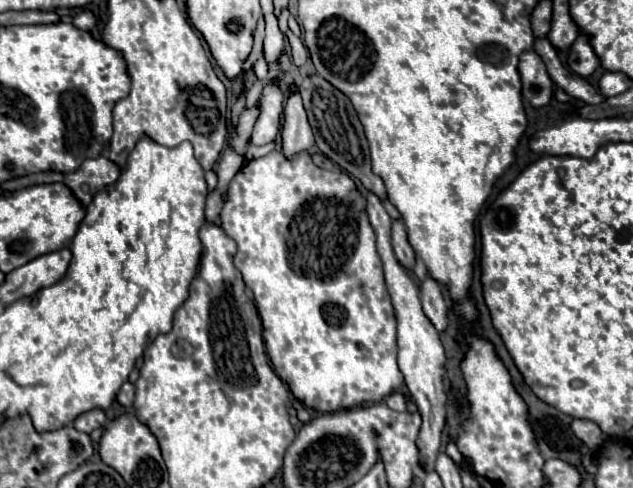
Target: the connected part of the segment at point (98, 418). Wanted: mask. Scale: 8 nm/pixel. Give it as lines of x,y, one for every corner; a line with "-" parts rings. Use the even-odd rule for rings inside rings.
91,409
91,411
87,411
87,413
81,413
81,415
73,421
73,425
75,425
75,429
79,429
79,431
91,433
93,429
101,427
105,421
107,421
107,417
105,417
105,411
103,411
103,409

